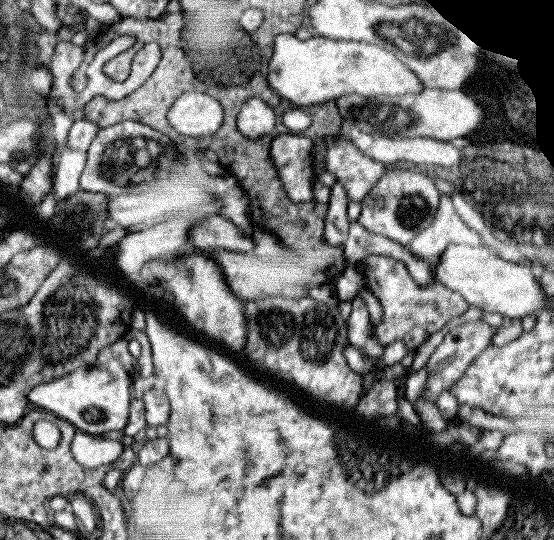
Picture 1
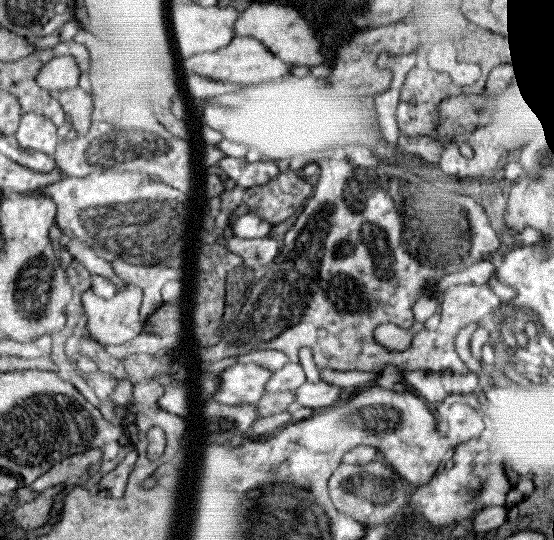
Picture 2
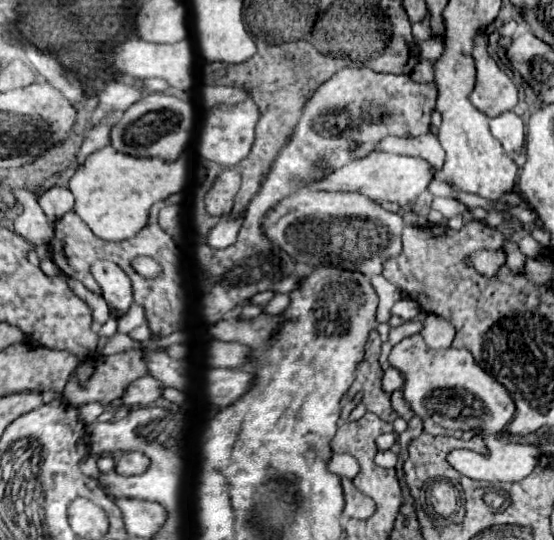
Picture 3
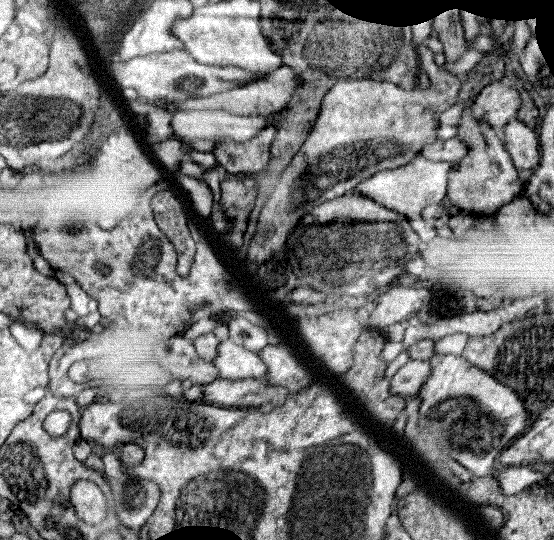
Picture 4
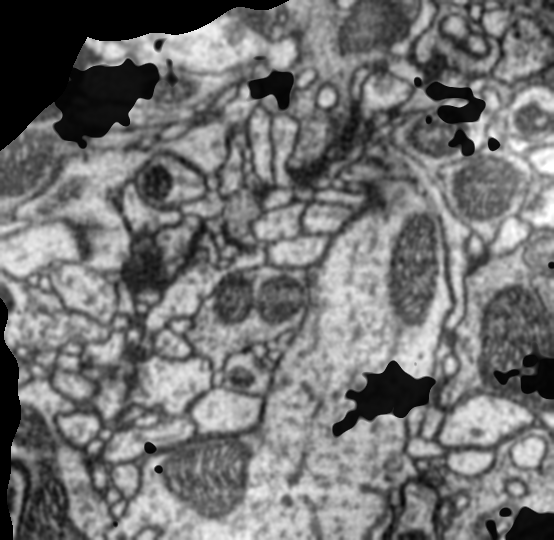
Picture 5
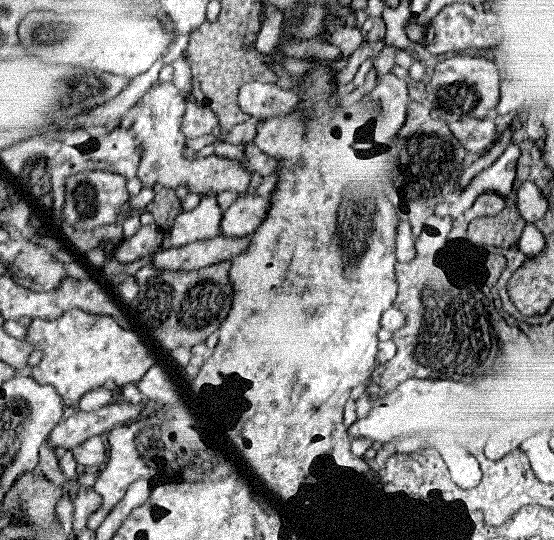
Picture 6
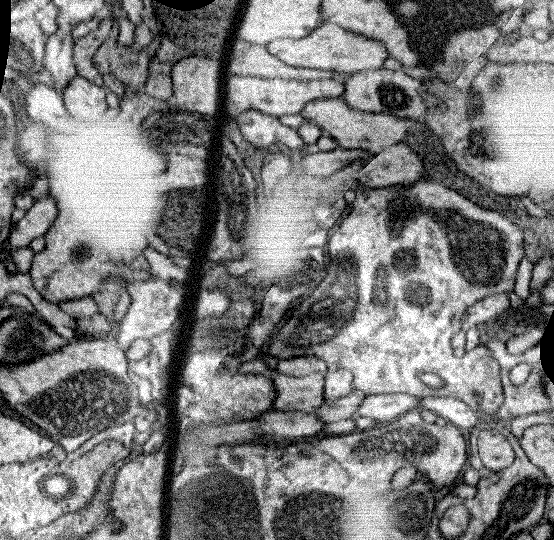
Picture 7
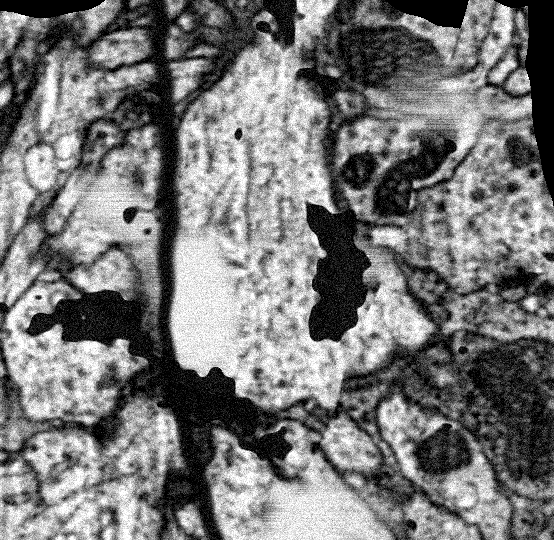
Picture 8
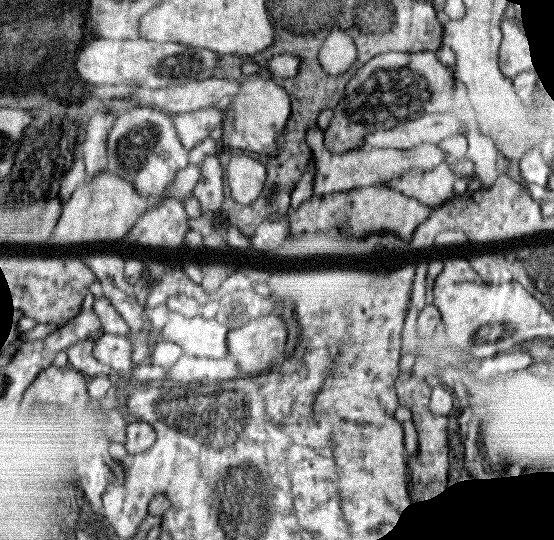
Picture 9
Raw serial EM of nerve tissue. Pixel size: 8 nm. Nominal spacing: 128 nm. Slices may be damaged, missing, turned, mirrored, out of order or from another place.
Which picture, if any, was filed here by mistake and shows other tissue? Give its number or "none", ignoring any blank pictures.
8

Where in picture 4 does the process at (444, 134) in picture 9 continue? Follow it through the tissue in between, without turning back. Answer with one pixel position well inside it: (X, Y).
(446, 151)

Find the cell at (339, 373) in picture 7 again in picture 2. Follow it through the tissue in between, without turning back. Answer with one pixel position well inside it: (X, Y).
(291, 377)

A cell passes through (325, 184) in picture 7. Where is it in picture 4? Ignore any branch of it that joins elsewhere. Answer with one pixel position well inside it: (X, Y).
(170, 207)

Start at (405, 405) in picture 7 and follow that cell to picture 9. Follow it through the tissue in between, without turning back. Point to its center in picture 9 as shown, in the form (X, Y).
(115, 351)

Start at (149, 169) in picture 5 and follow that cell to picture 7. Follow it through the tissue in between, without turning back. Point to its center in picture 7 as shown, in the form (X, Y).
(388, 91)

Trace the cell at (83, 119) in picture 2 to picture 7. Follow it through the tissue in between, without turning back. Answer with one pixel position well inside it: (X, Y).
(129, 67)

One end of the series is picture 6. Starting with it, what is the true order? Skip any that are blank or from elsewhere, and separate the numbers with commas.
6, 5, 1, 9, 3, 4, 7, 2

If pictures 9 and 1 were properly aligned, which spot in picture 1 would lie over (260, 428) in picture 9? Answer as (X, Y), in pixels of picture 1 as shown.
(323, 470)

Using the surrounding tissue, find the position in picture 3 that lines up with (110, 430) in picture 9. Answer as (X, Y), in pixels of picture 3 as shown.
(87, 454)

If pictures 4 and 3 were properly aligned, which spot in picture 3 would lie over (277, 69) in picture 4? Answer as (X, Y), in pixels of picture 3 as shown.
(274, 57)

